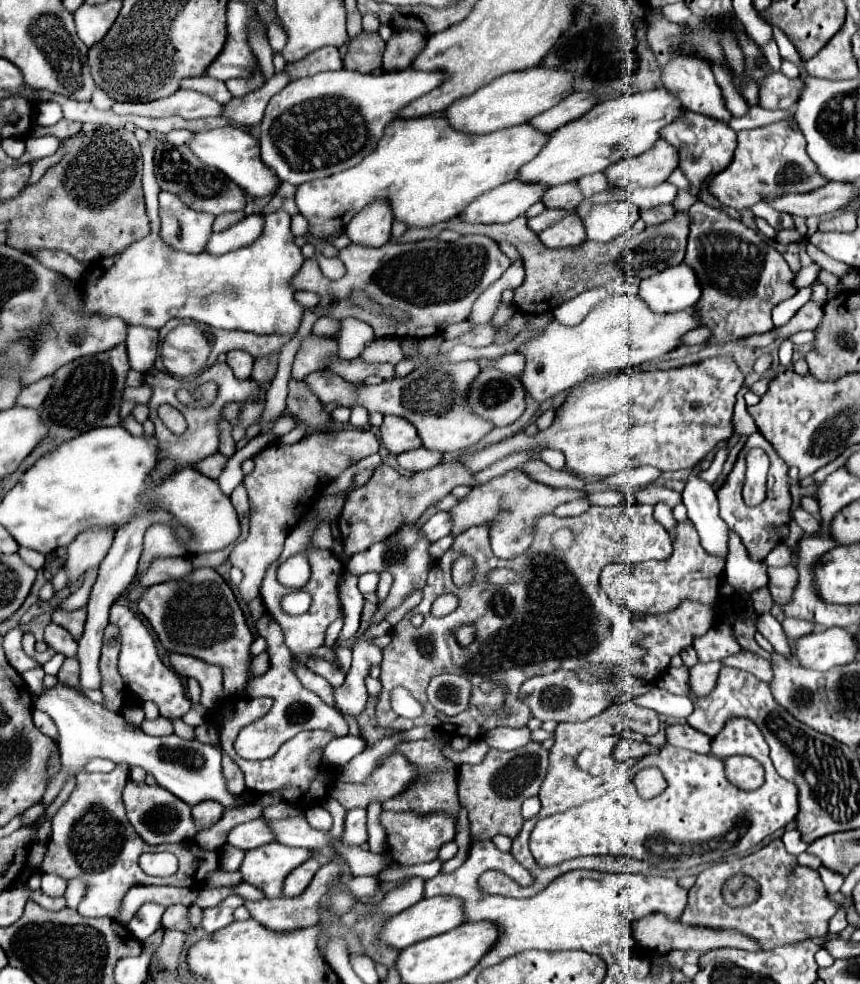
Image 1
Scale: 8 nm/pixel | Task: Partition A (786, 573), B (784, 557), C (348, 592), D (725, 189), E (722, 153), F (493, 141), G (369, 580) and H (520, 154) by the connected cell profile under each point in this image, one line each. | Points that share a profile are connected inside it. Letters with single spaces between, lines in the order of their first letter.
A
B
C
D
E
F H
G

